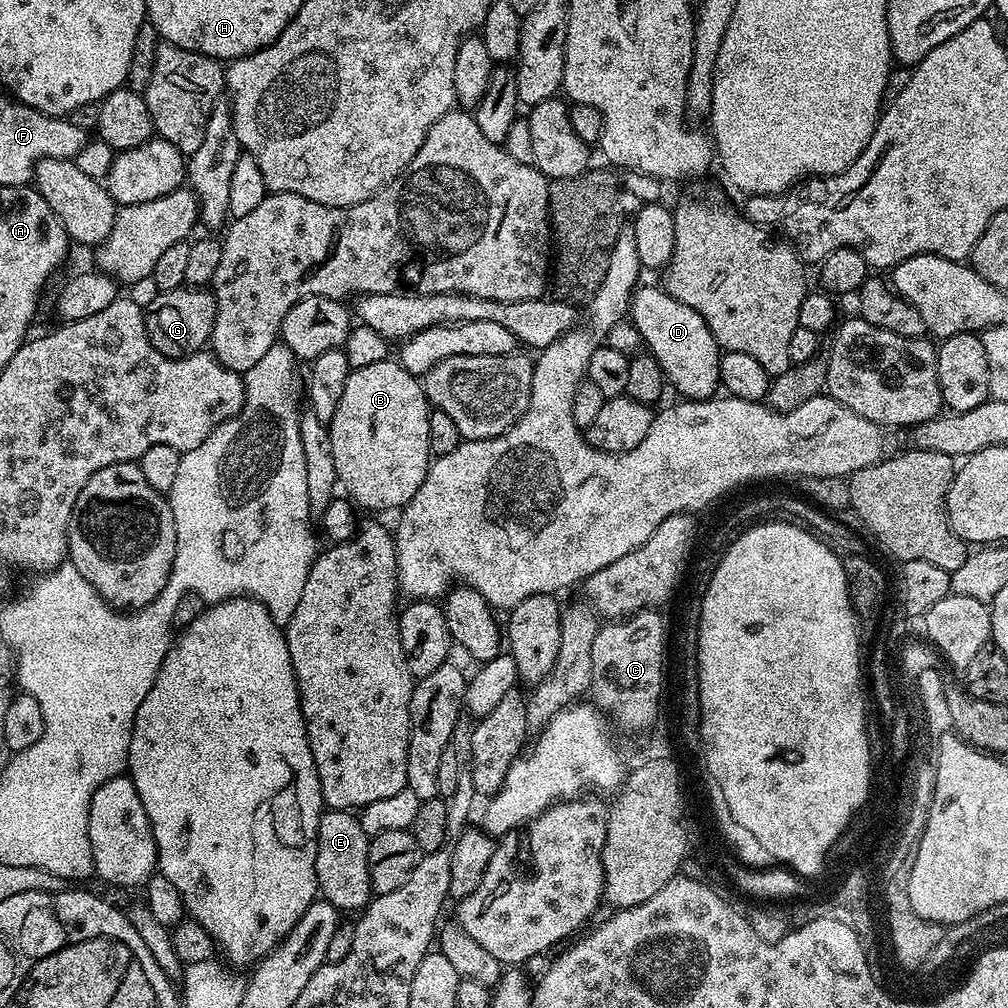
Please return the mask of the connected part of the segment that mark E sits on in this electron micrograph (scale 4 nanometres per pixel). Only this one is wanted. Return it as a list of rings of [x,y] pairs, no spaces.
[[[328,810],[321,815],[316,835],[315,880],[319,895],[341,912],[361,911],[373,896],[368,865],[366,830],[362,830],[359,815],[348,810]]]

